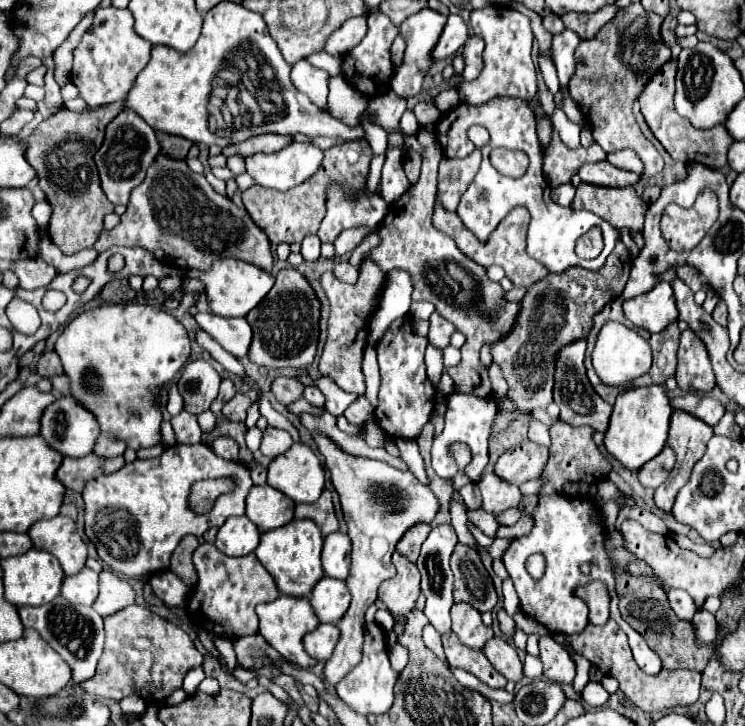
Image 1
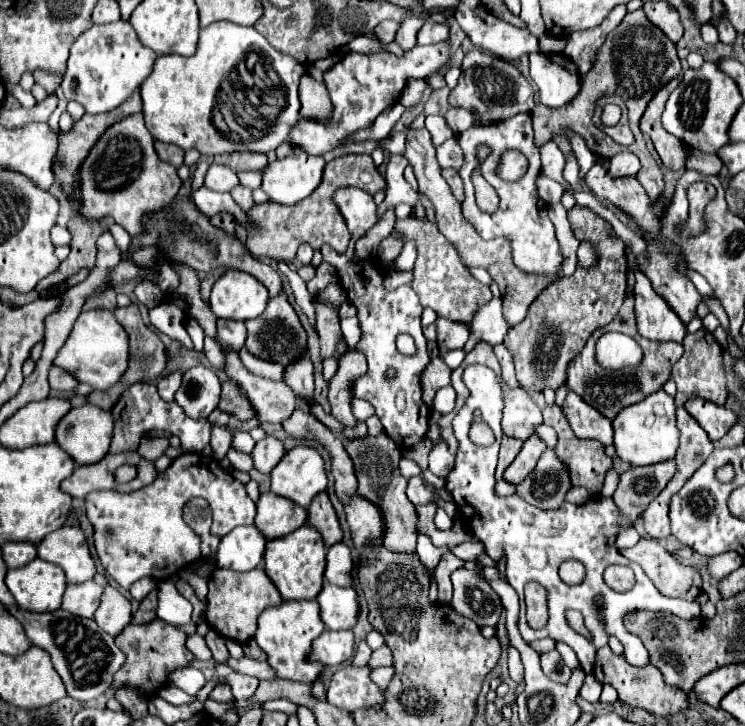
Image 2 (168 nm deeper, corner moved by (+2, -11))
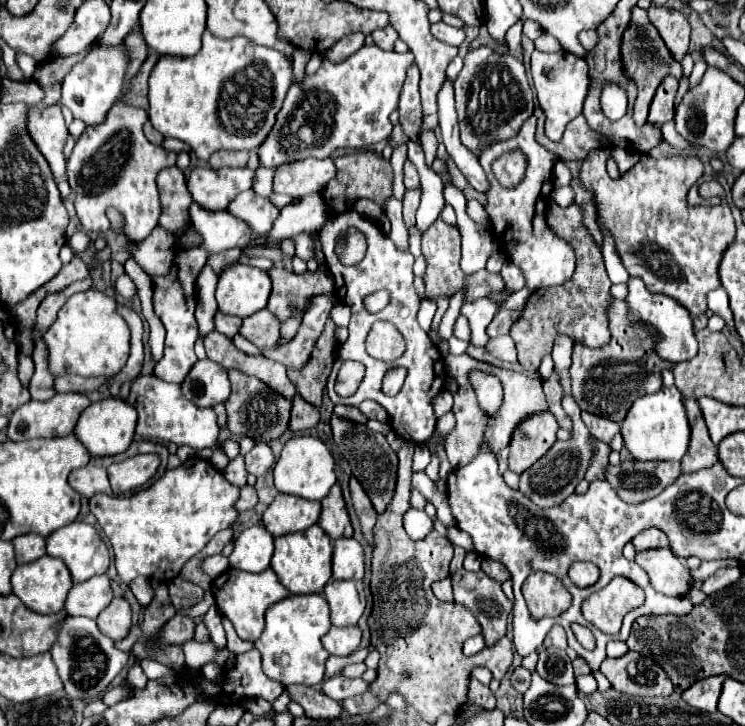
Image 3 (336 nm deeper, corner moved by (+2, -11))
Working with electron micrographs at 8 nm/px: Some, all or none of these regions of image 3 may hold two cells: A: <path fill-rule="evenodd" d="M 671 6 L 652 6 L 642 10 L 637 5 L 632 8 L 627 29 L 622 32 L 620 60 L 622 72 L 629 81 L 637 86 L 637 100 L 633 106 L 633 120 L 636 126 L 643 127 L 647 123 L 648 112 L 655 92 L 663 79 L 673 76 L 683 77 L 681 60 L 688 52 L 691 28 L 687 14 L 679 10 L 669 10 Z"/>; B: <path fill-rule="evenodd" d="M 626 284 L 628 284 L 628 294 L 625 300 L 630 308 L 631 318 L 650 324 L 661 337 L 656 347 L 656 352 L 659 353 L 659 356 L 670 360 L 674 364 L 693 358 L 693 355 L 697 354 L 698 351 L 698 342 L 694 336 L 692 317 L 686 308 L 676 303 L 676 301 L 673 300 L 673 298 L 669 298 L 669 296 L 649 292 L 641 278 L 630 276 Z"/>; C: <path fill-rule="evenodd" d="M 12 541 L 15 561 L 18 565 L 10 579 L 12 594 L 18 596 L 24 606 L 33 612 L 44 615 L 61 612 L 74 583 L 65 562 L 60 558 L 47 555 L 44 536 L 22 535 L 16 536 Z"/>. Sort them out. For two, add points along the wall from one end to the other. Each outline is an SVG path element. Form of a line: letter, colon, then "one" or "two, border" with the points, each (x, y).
A: two, border (648, 10), (648, 19), (657, 30), (668, 50), (680, 63)
B: one
C: two, border (46, 555), (32, 561), (18, 565)

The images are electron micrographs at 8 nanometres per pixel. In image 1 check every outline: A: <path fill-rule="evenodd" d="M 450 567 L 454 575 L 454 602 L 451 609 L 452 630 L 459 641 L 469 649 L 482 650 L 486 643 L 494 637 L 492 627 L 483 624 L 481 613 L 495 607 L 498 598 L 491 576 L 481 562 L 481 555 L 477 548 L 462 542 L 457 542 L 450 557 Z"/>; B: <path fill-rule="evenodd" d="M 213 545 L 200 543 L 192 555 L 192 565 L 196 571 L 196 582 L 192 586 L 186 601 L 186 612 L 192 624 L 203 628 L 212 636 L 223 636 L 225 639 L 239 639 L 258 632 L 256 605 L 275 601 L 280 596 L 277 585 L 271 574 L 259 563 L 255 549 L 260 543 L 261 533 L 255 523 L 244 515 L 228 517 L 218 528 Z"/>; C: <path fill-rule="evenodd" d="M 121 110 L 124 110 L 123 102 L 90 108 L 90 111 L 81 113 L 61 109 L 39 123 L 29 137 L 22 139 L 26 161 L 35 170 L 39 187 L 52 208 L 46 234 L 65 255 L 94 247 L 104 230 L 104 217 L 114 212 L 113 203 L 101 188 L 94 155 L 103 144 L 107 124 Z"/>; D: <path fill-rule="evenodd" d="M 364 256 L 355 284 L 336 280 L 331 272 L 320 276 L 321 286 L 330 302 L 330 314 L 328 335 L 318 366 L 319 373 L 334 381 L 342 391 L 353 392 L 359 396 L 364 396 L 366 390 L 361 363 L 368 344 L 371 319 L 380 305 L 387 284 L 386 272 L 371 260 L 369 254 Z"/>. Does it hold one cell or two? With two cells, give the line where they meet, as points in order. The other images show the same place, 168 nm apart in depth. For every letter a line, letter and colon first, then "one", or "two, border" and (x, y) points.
A: two, border (455, 603), (458, 601), (469, 603), (481, 612)
B: two, border (214, 543), (221, 552), (229, 556), (253, 553)
C: one
D: one

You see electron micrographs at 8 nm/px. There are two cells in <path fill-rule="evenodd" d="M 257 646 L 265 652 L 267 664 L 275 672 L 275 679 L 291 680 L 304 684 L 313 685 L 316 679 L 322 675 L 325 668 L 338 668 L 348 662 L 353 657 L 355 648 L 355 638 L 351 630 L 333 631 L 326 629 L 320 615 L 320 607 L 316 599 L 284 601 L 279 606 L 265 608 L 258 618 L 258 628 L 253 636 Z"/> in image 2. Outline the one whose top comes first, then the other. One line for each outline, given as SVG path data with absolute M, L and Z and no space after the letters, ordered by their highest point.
M316 599L284 601L279 606L265 608L258 618L258 628L253 636L257 646L265 652L267 664L275 672L275 679L291 680L313 685L325 670L324 664L310 657L313 641L323 634L326 626L321 619Z
M325 629L323 634L313 641L310 657L312 661L324 664L325 668L335 669L351 662L354 648L355 638L351 630Z

